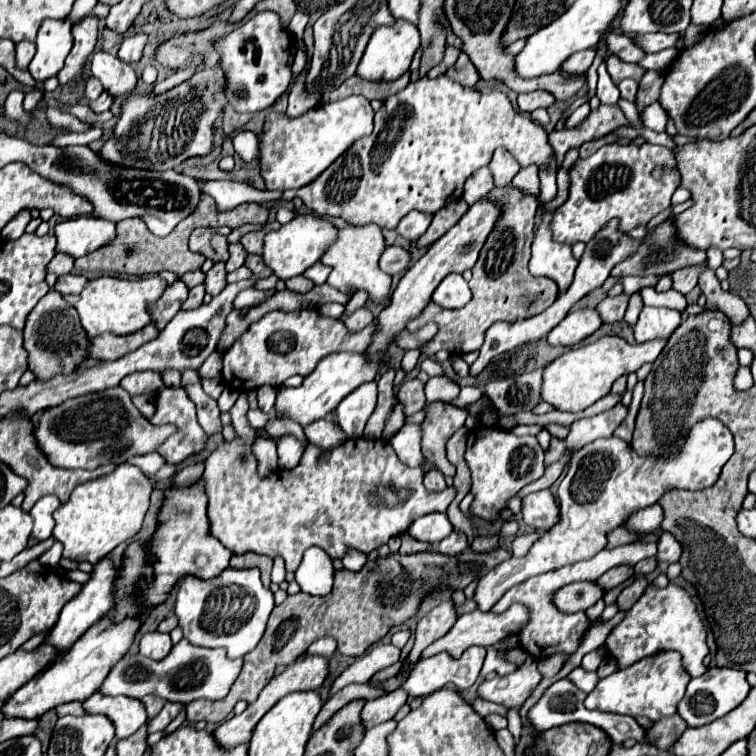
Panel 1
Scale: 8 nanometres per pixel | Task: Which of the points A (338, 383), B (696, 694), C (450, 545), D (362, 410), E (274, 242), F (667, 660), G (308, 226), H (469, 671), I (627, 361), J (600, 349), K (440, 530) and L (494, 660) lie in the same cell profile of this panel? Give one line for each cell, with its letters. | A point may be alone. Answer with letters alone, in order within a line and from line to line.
A
B
C
D
E G
F
H
I J
K
L

